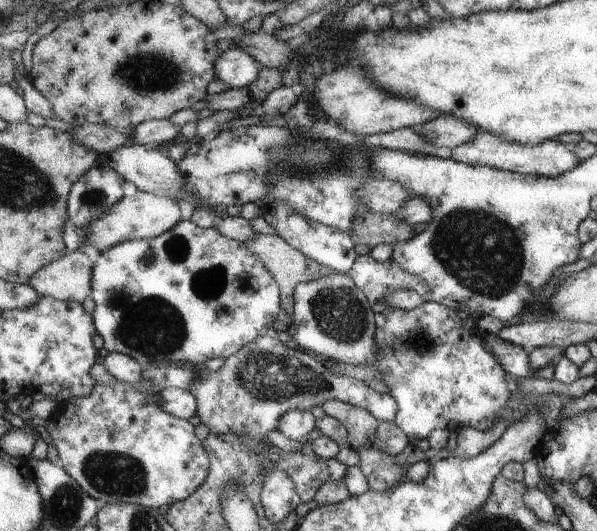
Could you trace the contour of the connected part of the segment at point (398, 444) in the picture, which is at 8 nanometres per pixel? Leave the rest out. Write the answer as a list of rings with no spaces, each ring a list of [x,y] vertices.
[[[327,400],[321,404],[321,408],[347,428],[348,442],[352,448],[379,448],[389,456],[397,456],[410,443],[402,428],[394,422],[379,420],[373,413],[367,412],[367,409],[341,400]]]

